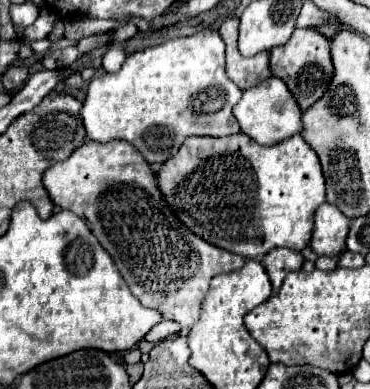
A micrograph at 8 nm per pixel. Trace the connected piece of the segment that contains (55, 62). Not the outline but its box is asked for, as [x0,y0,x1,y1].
[41,46,79,70]

